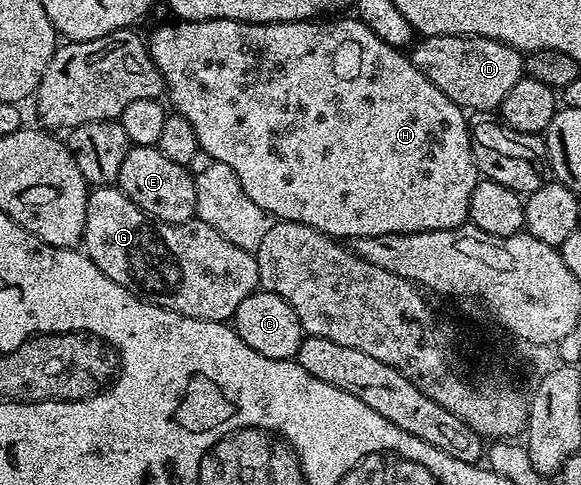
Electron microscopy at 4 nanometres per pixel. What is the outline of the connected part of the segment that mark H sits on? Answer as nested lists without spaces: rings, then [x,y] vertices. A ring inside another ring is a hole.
[[[330,17],[325,21],[311,21],[309,19],[301,19],[299,23],[241,23],[235,19],[205,19],[204,21],[173,21],[174,23],[166,23],[163,27],[155,29],[151,35],[148,35],[148,50],[152,61],[156,65],[156,69],[160,69],[162,74],[162,82],[164,84],[165,94],[170,95],[169,106],[173,108],[179,115],[183,115],[188,121],[188,125],[192,125],[192,133],[196,133],[196,141],[203,156],[207,160],[223,162],[235,171],[235,175],[240,186],[245,193],[260,207],[278,221],[288,223],[303,223],[317,231],[323,231],[339,241],[353,241],[359,239],[361,235],[383,235],[384,233],[424,233],[425,231],[439,231],[440,229],[452,229],[460,227],[470,218],[470,202],[472,201],[472,189],[478,184],[479,174],[478,167],[474,163],[474,154],[472,153],[472,145],[470,144],[470,124],[468,115],[463,108],[458,107],[448,97],[444,97],[444,93],[440,93],[440,89],[436,89],[436,85],[432,85],[432,81],[428,81],[428,77],[424,77],[424,73],[420,73],[420,69],[416,69],[416,65],[412,65],[409,54],[403,53],[399,48],[388,45],[384,41],[380,41],[380,37],[376,37],[376,33],[372,33],[372,29],[368,29],[368,25],[364,25],[356,17],[350,19],[342,19],[346,17]]]

